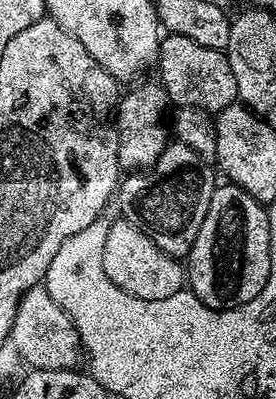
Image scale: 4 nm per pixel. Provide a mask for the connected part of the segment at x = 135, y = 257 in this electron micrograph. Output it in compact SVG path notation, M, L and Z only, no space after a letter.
M124 220L116 221L109 222L107 244L103 244L103 272L107 272L111 284L131 296L139 296L139 300L167 300L167 296L178 294L187 282L186 267L178 259L167 256L167 252L163 252L147 235L139 232L139 228Z

